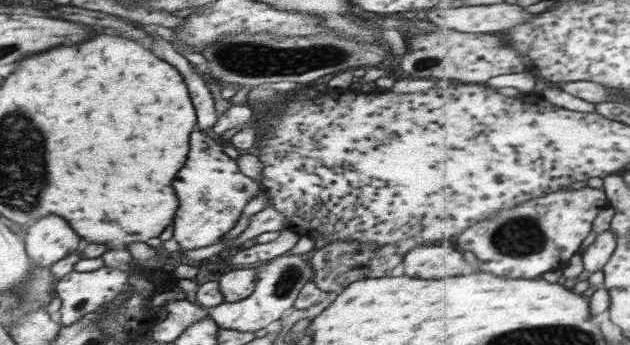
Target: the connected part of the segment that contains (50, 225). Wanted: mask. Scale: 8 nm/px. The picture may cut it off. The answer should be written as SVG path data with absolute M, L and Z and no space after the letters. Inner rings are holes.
M57 215L37 219L25 229L24 248L31 265L49 268L81 246L77 233Z

